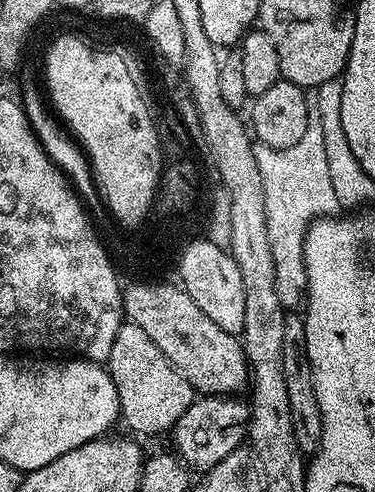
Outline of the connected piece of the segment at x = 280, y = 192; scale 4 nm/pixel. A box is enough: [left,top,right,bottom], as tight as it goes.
[255,92,339,308]

